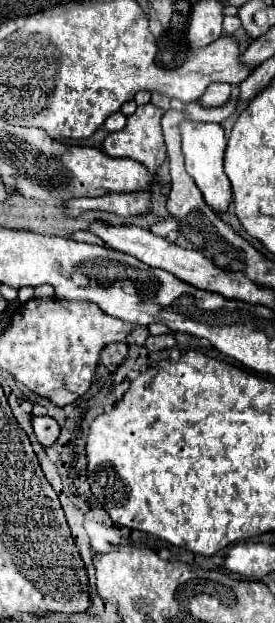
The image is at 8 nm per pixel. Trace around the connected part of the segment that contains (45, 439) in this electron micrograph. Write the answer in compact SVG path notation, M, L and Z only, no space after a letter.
M32 416L32 428L42 446L54 444L60 432L60 424L50 416Z

